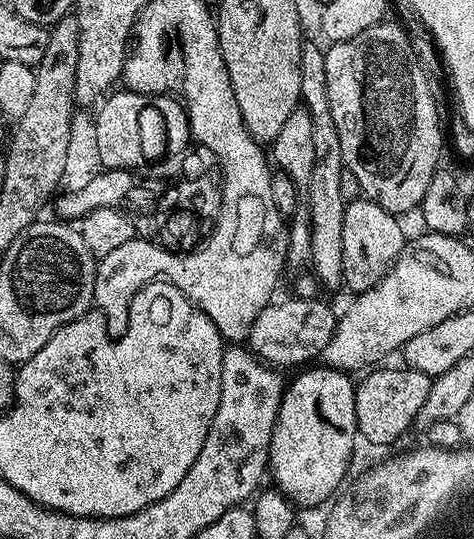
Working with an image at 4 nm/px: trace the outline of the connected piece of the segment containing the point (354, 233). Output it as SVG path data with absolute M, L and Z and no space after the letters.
M361 199L345 204L342 215L342 271L344 285L352 288L353 294L373 289L403 253L406 236L403 227L396 221L399 221L397 214L388 213L373 201Z

